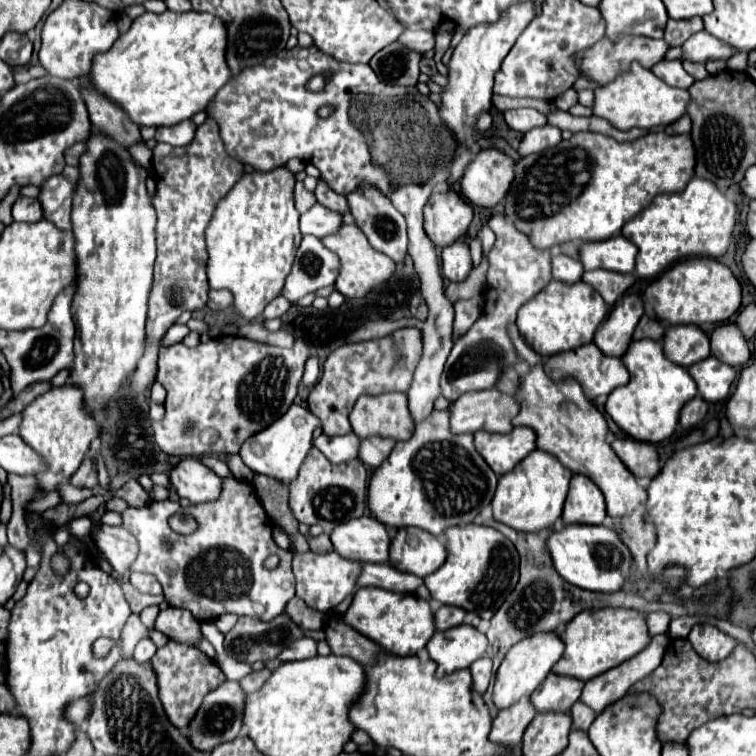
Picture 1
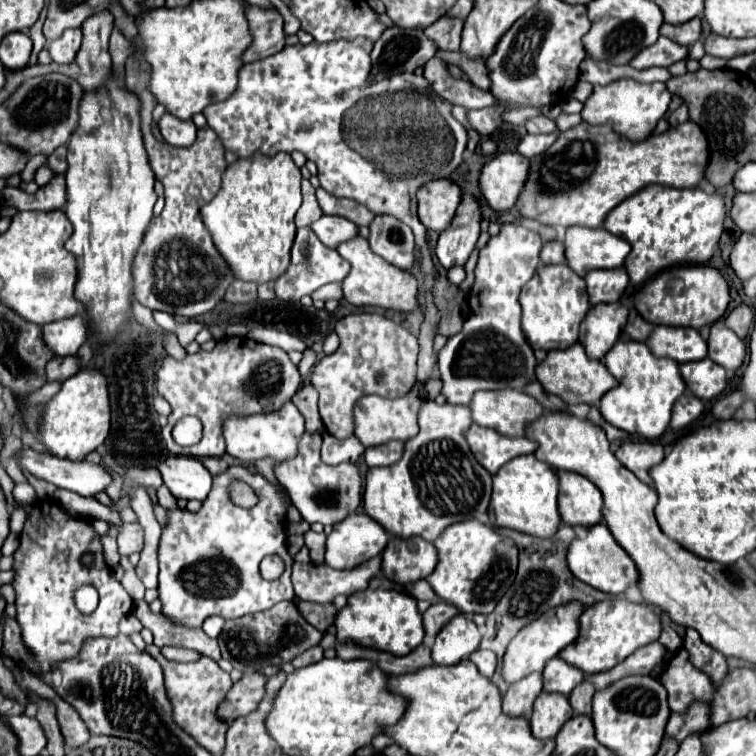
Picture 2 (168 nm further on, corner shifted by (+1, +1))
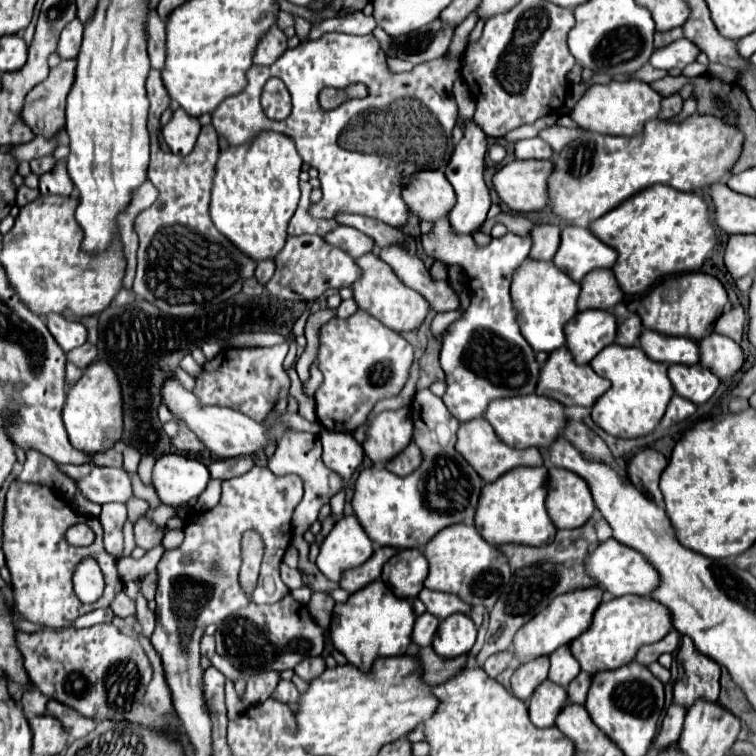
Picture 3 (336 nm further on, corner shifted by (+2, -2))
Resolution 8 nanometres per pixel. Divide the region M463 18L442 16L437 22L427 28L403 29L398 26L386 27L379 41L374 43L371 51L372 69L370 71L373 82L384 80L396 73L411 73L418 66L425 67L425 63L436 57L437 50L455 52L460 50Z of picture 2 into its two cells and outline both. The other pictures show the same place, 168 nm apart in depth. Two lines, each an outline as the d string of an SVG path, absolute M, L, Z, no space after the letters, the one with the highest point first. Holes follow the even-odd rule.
M442 16L431 26L424 28L424 32L435 42L439 50L455 52L460 50L463 25L463 18Z
M386 27L371 51L373 82L384 80L396 73L411 73L418 66L436 57L439 47L425 35L424 29Z

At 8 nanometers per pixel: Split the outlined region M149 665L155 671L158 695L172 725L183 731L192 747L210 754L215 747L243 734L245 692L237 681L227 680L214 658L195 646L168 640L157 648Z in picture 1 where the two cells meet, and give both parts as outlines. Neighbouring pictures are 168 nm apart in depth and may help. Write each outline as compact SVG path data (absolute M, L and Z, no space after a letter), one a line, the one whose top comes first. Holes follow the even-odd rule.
M168 640L157 648L149 665L155 671L158 695L164 711L172 725L185 731L207 693L227 681L214 658L210 658L195 646Z
M224 681L218 688L213 689L205 695L200 708L197 709L194 717L183 735L186 735L192 747L201 753L210 754L215 747L222 743L229 743L243 734L242 717L245 701L245 692L237 681Z

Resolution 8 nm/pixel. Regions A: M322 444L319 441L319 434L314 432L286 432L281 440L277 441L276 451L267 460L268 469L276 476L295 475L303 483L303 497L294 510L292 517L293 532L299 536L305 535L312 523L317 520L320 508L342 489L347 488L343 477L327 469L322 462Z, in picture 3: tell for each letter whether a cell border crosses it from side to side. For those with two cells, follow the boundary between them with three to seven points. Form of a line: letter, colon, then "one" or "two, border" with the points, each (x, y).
A: one

